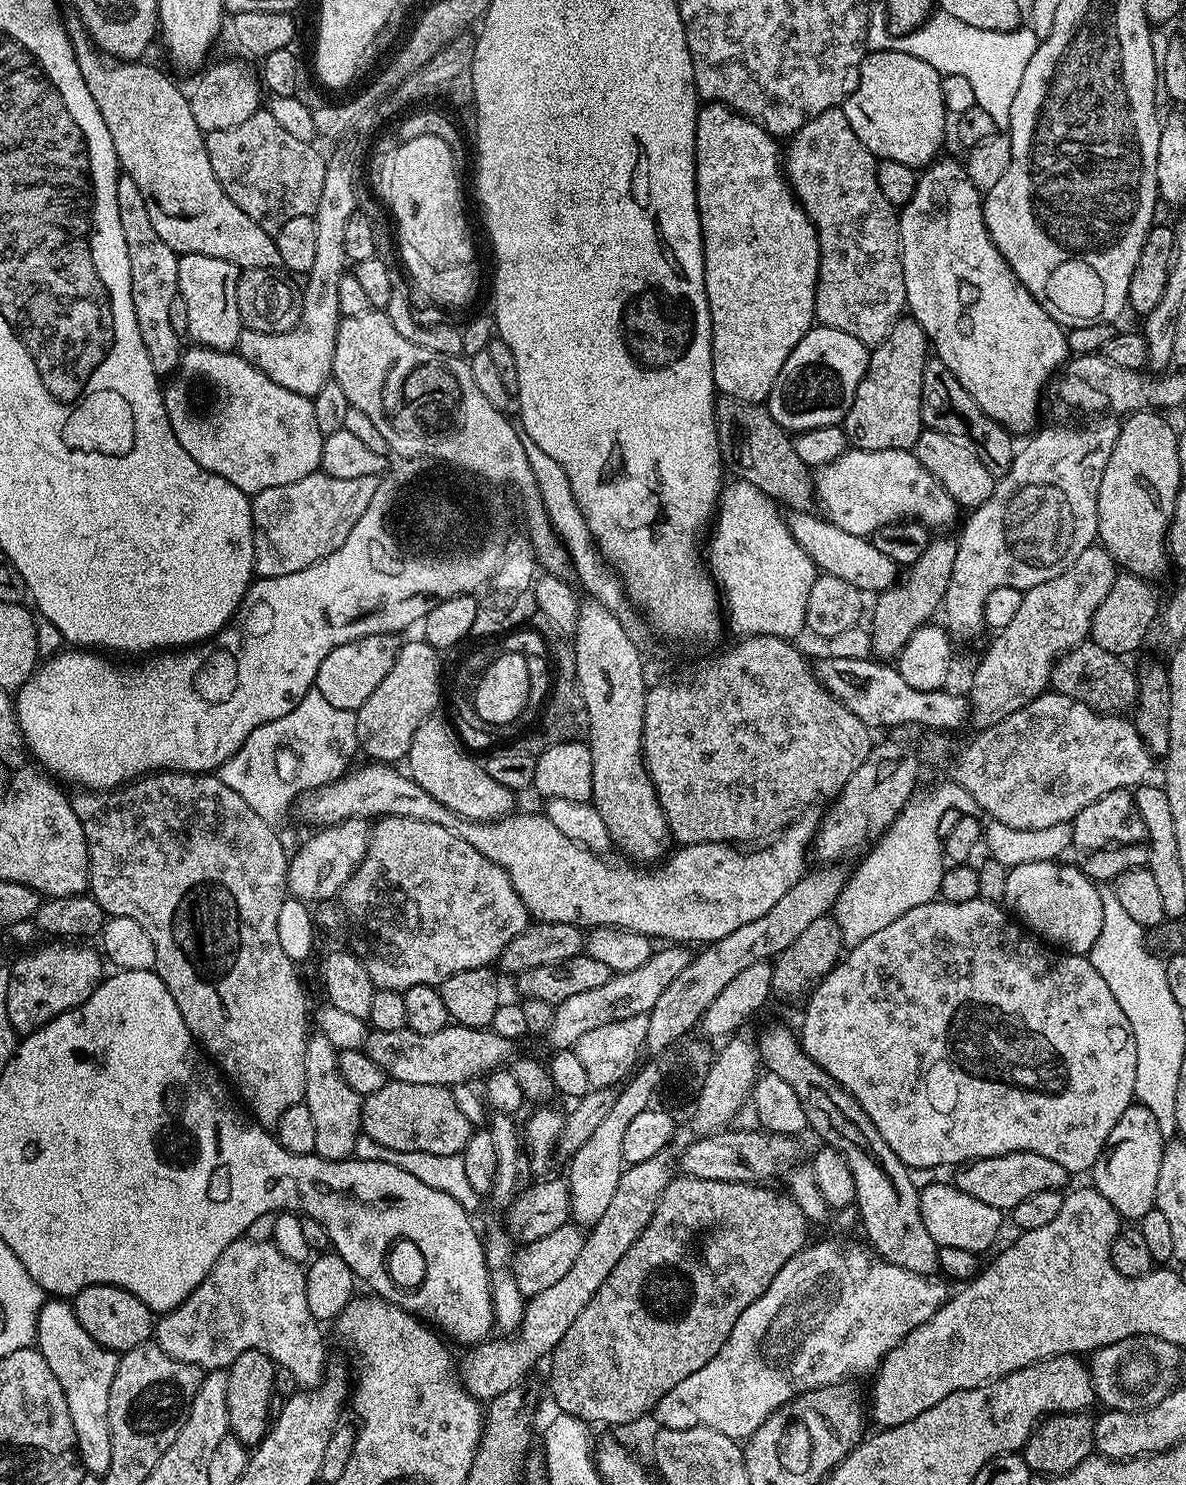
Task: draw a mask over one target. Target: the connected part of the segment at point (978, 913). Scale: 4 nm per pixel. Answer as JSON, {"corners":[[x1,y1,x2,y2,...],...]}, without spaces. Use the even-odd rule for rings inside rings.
{"corners":[[937,898,928,904,914,906,914,910,906,910,906,914,902,914,902,918,894,918,894,922,890,922,890,926,882,926,882,930,878,930,878,934,870,934,870,938,866,938,861,944,855,945,849,951,852,953,849,956,847,953,841,959,840,963,833,968,832,972,826,974,823,982,816,986,815,992,807,999,806,1005,808,1004,808,1009,804,1012,802,1043,808,1051,808,1056,814,1058,824,1070,830,1073,859,1102,862,1110,866,1110,870,1122,874,1122,874,1126,878,1130,878,1134,882,1134,886,1146,890,1146,890,1150,894,1150,896,1157,908,1165,909,1169,936,1168,939,1164,964,1166,971,1161,981,1160,982,1158,1005,1156,1011,1152,1029,1152,1030,1154,1042,1154,1042,1158,1050,1158,1054,1162,1058,1162,1058,1166,1065,1168,1069,1174,1076,1174,1076,1172,1087,1173,1095,1166,1098,1158,1104,1152,1106,1142,1110,1138,1110,1130,1114,1130,1118,1118,1134,1102,1136,1095,1136,1075,1138,1074,1138,1050,1134,1046,1134,1030,1130,1030,1130,1022,1126,1019,1126,1014,1122,1014,1122,1006,1118,1006,1118,1002,1115,1000,1110,986,1106,986,1106,981,1102,979,1102,974,1098,974,1098,970,1094,970,1094,966,1089,962,1087,955,1069,954,1063,950,1057,950,1047,943,1041,942,1031,931,1021,927,1003,907,1000,909,998,905,991,904,990,901,984,899,977,898,970,902,951,904,950,902]]}

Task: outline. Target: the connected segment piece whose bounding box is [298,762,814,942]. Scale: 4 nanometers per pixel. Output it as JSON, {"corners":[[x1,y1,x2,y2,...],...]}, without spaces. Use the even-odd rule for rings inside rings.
{"corners":[[368,762,365,763,365,765,365,768,353,767,351,770,345,772,343,776,339,776,332,783,323,784,319,788,308,791,300,796,298,804,300,803,301,818,308,824,316,824,312,826,327,826,329,824,340,824,344,820,405,816,406,818,418,818,422,822,434,822,438,826,446,826,446,830,450,830,458,838,470,842,470,846,474,846,474,850,478,850,478,854,490,858,490,862,494,862,498,865,498,867,508,875,518,898,528,907,529,913,531,913,537,921,547,922,549,924,576,924,577,922,584,926,610,924,613,928,630,928,634,932,643,932,645,934,653,934,652,932,657,932,657,934,664,939,664,942,688,942,684,940,704,940,700,942,711,942,713,940,721,940,722,938,726,938,726,934,734,934,734,930,738,930,738,926,746,926,746,922,754,922,754,918,762,918,766,914,766,910,770,910,770,906,774,906,774,902,778,902,778,898,782,898,782,894,786,894,789,884,793,884,802,879,806,871,804,859,808,856,808,843,810,843,811,840,813,843,814,840,814,832,812,836,811,826,808,825,806,821,800,820,797,824,790,825,789,828,773,842,773,844,768,844,765,848,758,849,757,852,739,852,738,849,732,848,736,846,733,846,728,842,719,842,716,844,685,844,679,849,680,853,678,853,676,857,674,857,675,855,671,857,671,860,673,859,672,864,668,865,665,870,663,867,663,870,657,873,653,885,650,885,649,883,635,882,633,885,619,888,614,884,614,882,609,880,607,873,604,872,604,868,600,867,599,864,596,864,590,856,585,856,584,853,576,850,576,843,571,841,570,838,566,838,566,836,554,826,554,823,548,820,547,815,540,813,539,816,536,812,518,812,518,810,516,810,511,814,504,814,499,818,475,821,472,819,465,819,463,816,460,816,459,813,444,806,442,802,438,802,438,798,434,798,433,796,431,796,431,798,426,798,424,810,416,810,416,808,412,810,412,808,408,808,408,800,410,800,408,794,412,794,412,790,404,788,404,790,402,790,402,796,400,796,400,788,398,788,398,798,396,798,396,775,401,772,399,767,393,766,388,762],[708,876,712,880,716,880,721,876,721,878,732,888,720,888,715,892,714,889,708,888]]}

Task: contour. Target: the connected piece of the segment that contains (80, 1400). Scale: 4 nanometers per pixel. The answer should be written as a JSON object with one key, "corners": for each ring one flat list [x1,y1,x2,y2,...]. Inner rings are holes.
{"corners":[[60,1298,49,1299,40,1308,40,1318,36,1327,38,1351,44,1355,58,1386,66,1394,66,1406,70,1406,70,1422,74,1422,76,1451,84,1454,88,1448,88,1423,95,1418,100,1423,101,1437,107,1438,112,1432,108,1421,110,1406,110,1382,114,1382,117,1353,104,1348,82,1326,71,1303]]}

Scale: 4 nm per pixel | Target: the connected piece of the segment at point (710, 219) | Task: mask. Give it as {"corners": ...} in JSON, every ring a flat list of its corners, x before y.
{"corners":[[708,102,703,105,696,113,696,205,698,206,698,214,700,215,700,233,704,239,704,285,706,286,706,298,710,302,716,300,728,300,728,316,720,316,720,314,712,317,712,373,714,374,714,382,716,383,717,393,725,396,732,396,735,400,745,400,751,404,764,404,767,401,770,390,774,386,774,382,778,378,778,374,782,370,782,366,786,362,786,358,790,354,790,350,794,350,794,346,798,346,798,342,807,334,809,328,813,327,814,317,816,314,816,279,820,273,820,244,816,241,816,228,808,221,807,214,800,207,796,198,792,195,785,179,782,177,781,167,778,165,778,156,776,160,776,144,777,141,769,136,768,131,762,126,758,126,752,120,747,120,744,116,733,112,724,104]]}

